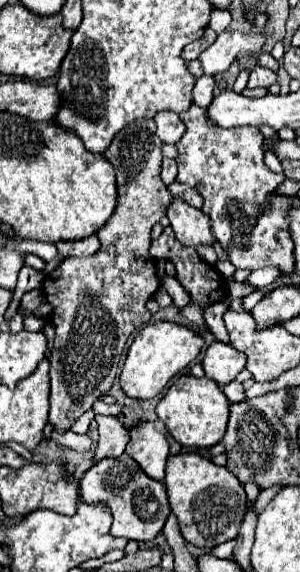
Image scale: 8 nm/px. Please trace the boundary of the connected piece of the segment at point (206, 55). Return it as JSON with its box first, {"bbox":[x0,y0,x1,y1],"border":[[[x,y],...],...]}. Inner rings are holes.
{"bbox":[201,31,265,75],"border":[[[223,31],[217,35],[215,43],[209,45],[201,55],[201,67],[205,75],[219,75],[229,69],[229,65],[235,61],[239,53],[247,55],[257,55],[261,51],[261,45],[265,39],[261,35],[243,35],[243,33],[233,33],[233,31]]]}

